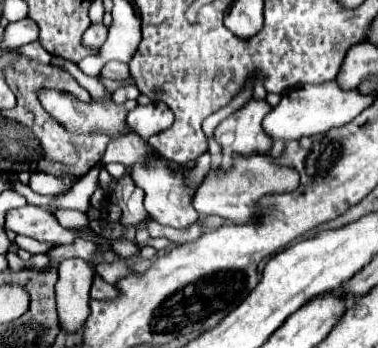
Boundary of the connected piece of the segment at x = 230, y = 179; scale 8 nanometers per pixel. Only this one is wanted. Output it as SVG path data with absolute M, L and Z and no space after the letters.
M254 155L254 157L238 157L234 161L232 169L220 171L216 165L212 165L210 173L202 181L202 185L196 189L194 195L194 209L200 215L220 215L224 219L230 219L234 223L250 223L258 215L258 201L264 195L272 193L290 193L298 189L300 177L292 167L282 167L274 163L274 157L270 155Z

